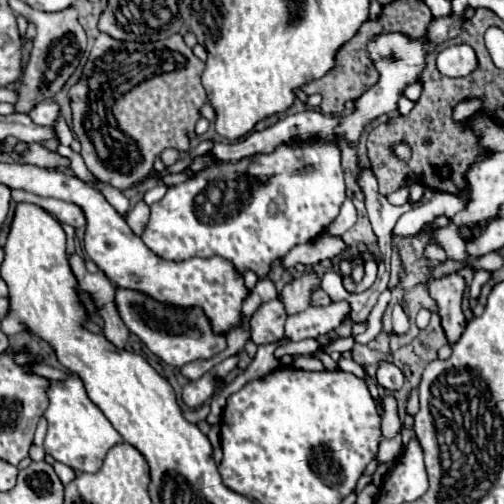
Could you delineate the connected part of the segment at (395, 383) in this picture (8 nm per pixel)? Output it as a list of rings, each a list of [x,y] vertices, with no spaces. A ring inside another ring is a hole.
[[[381,360],[377,368],[377,382],[391,392],[399,390],[403,386],[403,372],[395,364]]]

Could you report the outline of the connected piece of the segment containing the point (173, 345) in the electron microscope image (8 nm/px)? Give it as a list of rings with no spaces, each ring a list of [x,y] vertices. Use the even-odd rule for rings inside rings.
[[[115,288],[115,306],[129,332],[135,334],[155,356],[159,356],[169,366],[179,368],[199,358],[213,358],[227,346],[225,334],[217,334],[211,328],[211,320],[201,308],[169,306],[139,290],[127,288]]]

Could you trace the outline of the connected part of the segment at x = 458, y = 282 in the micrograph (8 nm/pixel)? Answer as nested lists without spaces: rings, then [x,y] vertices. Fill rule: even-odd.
[[[457,272],[427,284],[431,296],[439,304],[439,316],[451,344],[459,340],[459,334],[463,334],[463,326],[465,326],[465,316],[461,312],[461,298],[465,286],[467,286],[465,278],[459,276]]]

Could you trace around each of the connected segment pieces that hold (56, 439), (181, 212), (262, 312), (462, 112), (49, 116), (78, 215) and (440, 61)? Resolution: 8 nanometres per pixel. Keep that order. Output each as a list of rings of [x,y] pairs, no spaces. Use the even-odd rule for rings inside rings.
[[[69,374],[65,380],[49,380],[47,398],[49,406],[45,410],[45,418],[49,428],[43,444],[45,452],[51,454],[57,462],[71,466],[75,472],[97,472],[103,464],[107,450],[117,442],[123,442],[119,432],[89,400],[85,386],[77,374]]]
[[[309,138],[307,142],[281,144],[269,154],[255,154],[241,158],[239,162],[215,162],[201,170],[195,178],[169,186],[167,194],[151,204],[151,218],[145,226],[141,240],[143,244],[163,260],[183,262],[193,256],[199,258],[225,258],[237,272],[253,270],[259,278],[265,278],[277,260],[297,246],[315,240],[327,230],[327,226],[337,218],[339,208],[345,200],[345,182],[341,168],[339,138],[323,140]]]
[[[279,300],[263,302],[251,316],[251,342],[261,346],[283,338],[283,324],[287,312],[285,304]]]
[[[473,98],[473,100],[465,100],[459,106],[455,106],[453,110],[453,122],[463,122],[467,120],[473,112],[479,112],[483,108],[483,100],[481,98]]]
[[[41,102],[31,108],[29,118],[39,126],[51,126],[55,122],[57,114],[59,114],[59,106],[55,102]]]
[[[37,198],[35,204],[47,208],[63,224],[69,224],[73,228],[83,228],[85,226],[83,210],[79,210],[79,206],[75,206],[71,202],[63,202],[63,200],[57,200],[57,198]]]
[[[451,46],[437,56],[437,68],[445,76],[469,76],[477,66],[477,56],[470,46]]]

